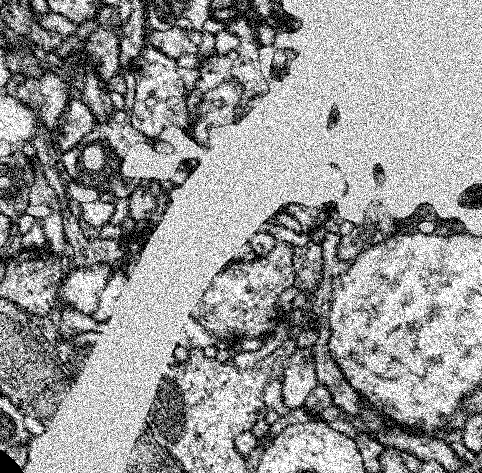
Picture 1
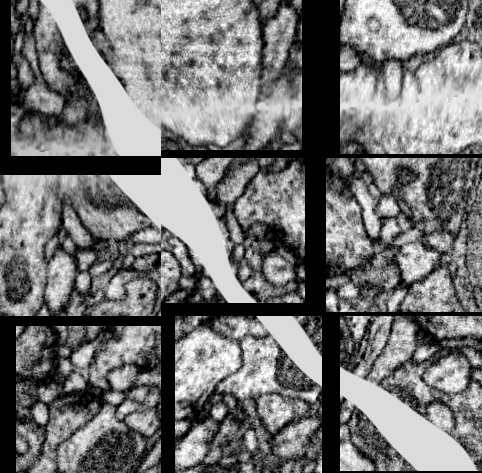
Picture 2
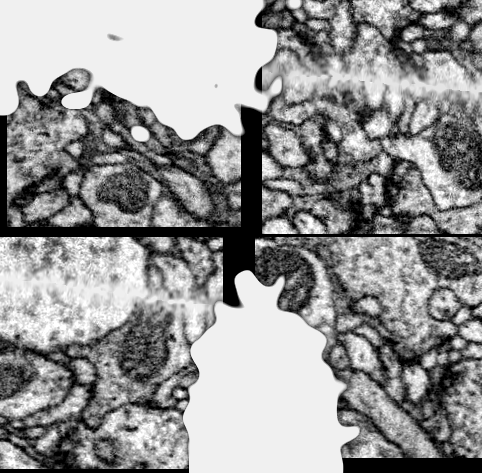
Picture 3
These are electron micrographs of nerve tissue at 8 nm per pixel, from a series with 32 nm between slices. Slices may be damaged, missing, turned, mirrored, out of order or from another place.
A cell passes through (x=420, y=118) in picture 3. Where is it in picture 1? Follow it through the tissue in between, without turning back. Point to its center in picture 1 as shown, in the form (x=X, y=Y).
(x=173, y=42)

